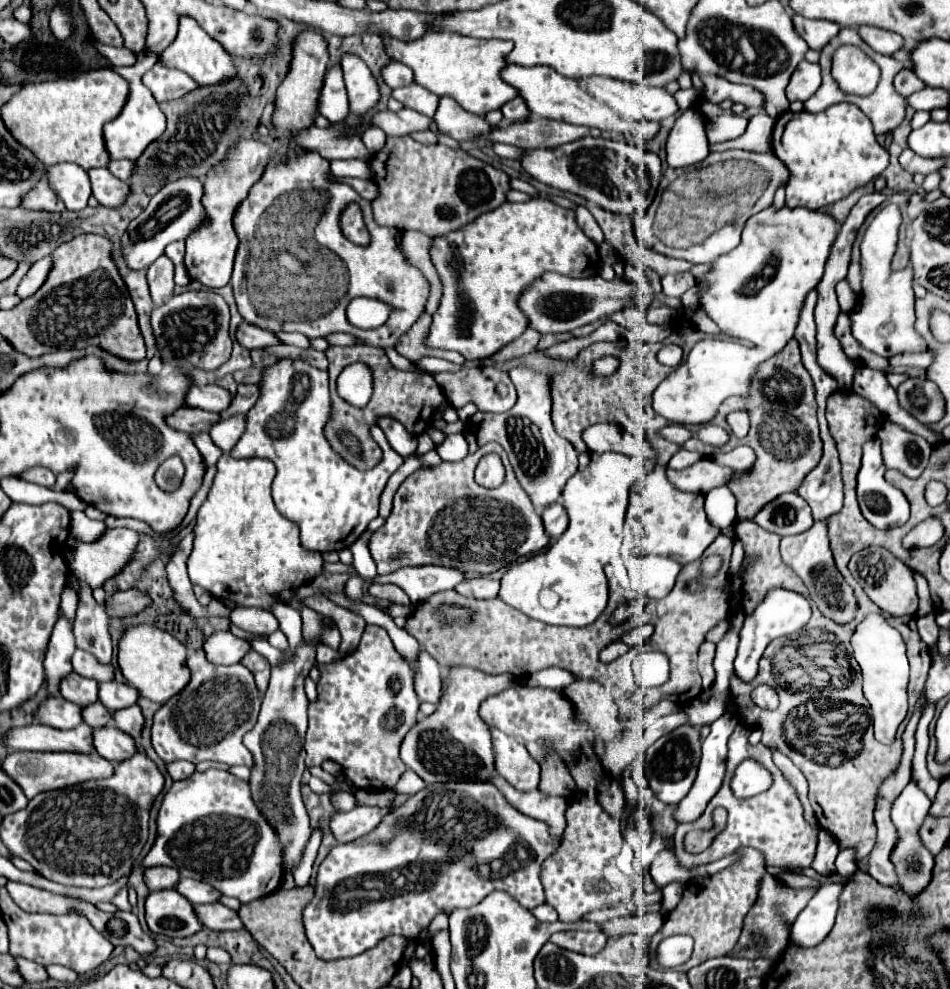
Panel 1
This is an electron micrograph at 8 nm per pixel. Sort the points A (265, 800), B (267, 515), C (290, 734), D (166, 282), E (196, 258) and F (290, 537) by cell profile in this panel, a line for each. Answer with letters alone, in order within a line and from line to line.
A C
B F
D
E

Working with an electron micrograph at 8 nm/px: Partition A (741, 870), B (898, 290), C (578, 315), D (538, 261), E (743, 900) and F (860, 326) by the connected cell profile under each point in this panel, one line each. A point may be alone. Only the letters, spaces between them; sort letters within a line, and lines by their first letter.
A E
B F
C
D

